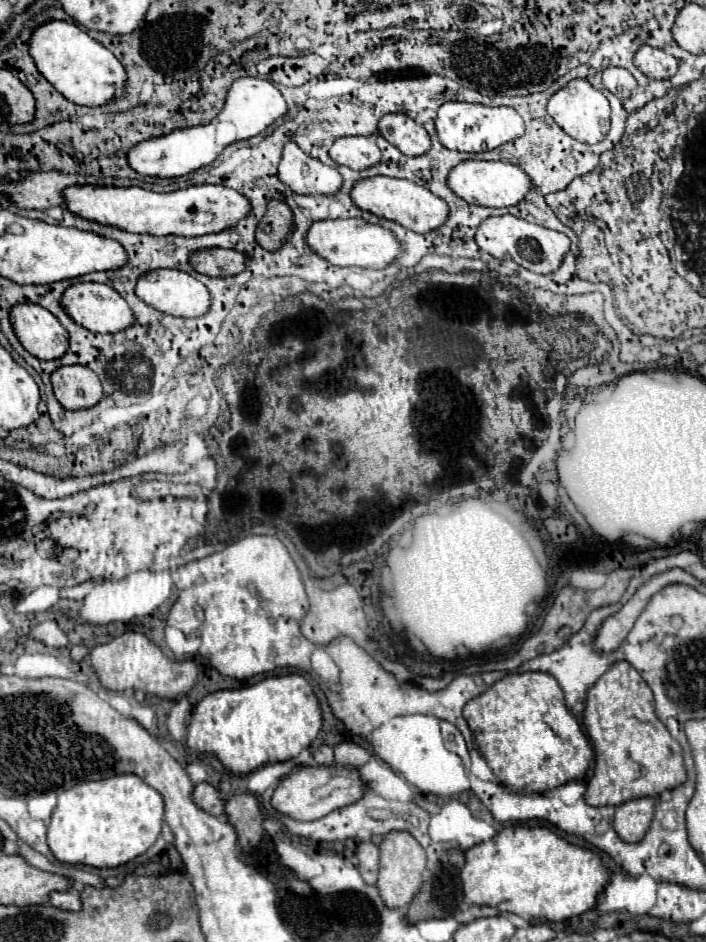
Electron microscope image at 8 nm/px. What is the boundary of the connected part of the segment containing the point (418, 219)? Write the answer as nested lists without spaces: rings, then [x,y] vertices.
[[[383,175],[361,179],[353,185],[351,199],[355,207],[369,211],[377,217],[391,219],[415,233],[429,233],[431,229],[439,229],[439,225],[443,225],[443,221],[447,219],[447,203],[435,197],[429,189],[423,189],[421,185],[415,185],[413,181],[407,179],[395,179]]]

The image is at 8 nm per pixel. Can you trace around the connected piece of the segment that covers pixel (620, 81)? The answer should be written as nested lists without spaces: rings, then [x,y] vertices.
[[[607,67],[603,71],[603,85],[617,97],[623,97],[627,99],[631,95],[631,91],[635,89],[637,81],[635,77],[623,69],[623,67]]]

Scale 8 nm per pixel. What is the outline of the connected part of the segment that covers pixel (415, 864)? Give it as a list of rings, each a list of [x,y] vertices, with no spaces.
[[[391,831],[383,837],[381,841],[381,869],[379,869],[379,881],[377,889],[385,901],[387,907],[391,909],[403,909],[413,895],[421,889],[421,873],[425,871],[427,855],[419,841],[409,833],[409,831]]]

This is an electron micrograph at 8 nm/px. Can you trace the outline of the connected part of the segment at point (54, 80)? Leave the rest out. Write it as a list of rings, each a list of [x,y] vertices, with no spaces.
[[[47,21],[39,25],[29,39],[29,53],[39,73],[77,105],[103,105],[113,99],[115,87],[125,85],[125,69],[117,57],[73,21]]]

